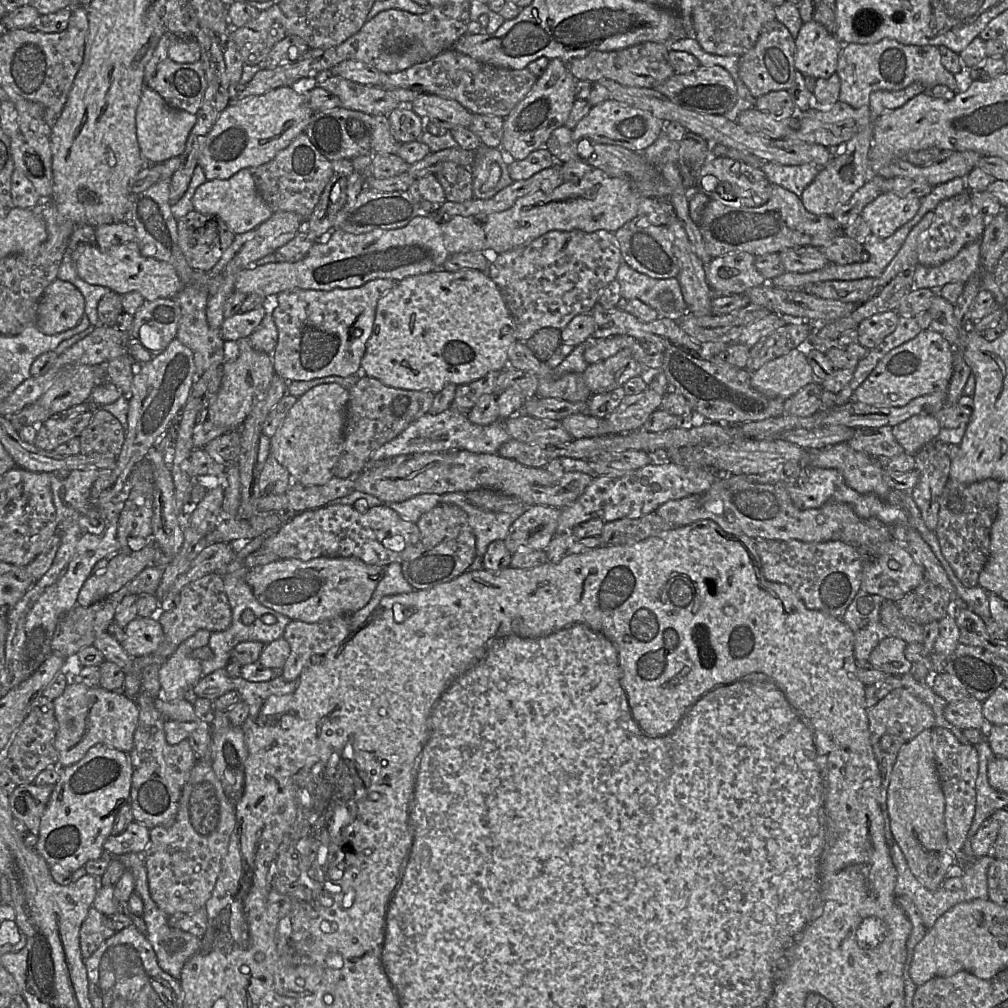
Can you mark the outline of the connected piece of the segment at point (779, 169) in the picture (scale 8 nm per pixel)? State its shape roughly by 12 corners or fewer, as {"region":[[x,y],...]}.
{"region":[[763,161],[772,184],[799,198],[820,170]]}

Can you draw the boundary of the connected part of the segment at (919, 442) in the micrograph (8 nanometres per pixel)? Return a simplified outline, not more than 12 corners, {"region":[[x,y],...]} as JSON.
{"region":[[916,414],[892,427],[909,454],[937,439],[933,415]]}

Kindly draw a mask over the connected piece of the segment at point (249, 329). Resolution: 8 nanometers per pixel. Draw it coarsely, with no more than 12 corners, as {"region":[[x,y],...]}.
{"region":[[268,305],[225,318],[219,333],[234,345],[260,325]]}

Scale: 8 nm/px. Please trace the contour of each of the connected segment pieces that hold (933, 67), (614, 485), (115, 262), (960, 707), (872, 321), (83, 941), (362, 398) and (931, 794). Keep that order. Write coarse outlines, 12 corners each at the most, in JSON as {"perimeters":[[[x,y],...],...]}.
{"perimeters":[[[891,38],[844,44],[839,100],[855,109],[875,91],[915,82],[957,93],[937,46]],[[653,460],[596,476],[560,509],[555,534],[593,518],[637,519],[704,493],[705,470]],[[135,240],[72,250],[81,279],[146,301],[184,287],[172,265]],[[983,702],[948,703],[944,716],[961,730],[986,729]],[[892,310],[862,320],[858,343],[868,350],[895,331]],[[91,907],[80,929],[84,960],[116,931]],[[365,375],[350,389],[334,468],[354,478],[435,393]],[[931,729],[897,754],[891,831],[916,879],[956,862]]]}

